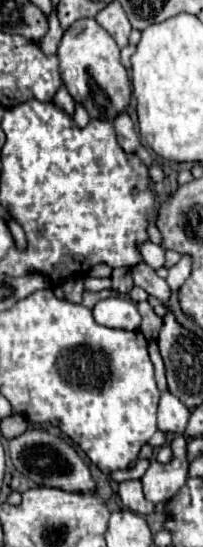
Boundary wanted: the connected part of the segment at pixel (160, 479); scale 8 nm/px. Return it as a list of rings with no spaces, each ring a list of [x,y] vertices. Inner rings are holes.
[[[177,436],[177,440],[171,442],[175,460],[169,464],[161,464],[157,460],[151,460],[147,472],[143,474],[143,494],[153,504],[165,504],[173,494],[179,492],[179,488],[187,482],[187,452],[185,452],[185,438]]]

